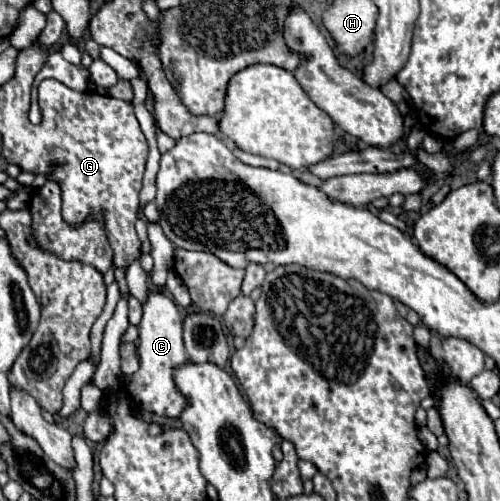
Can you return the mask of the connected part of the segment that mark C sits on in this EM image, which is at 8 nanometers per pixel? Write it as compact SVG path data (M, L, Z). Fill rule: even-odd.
M151 292L147 304L143 304L143 320L139 324L139 356L141 368L137 374L127 378L127 392L137 406L149 410L157 416L181 416L187 408L187 396L175 386L173 370L175 366L187 364L187 352L183 346L183 324L179 308L161 292Z

